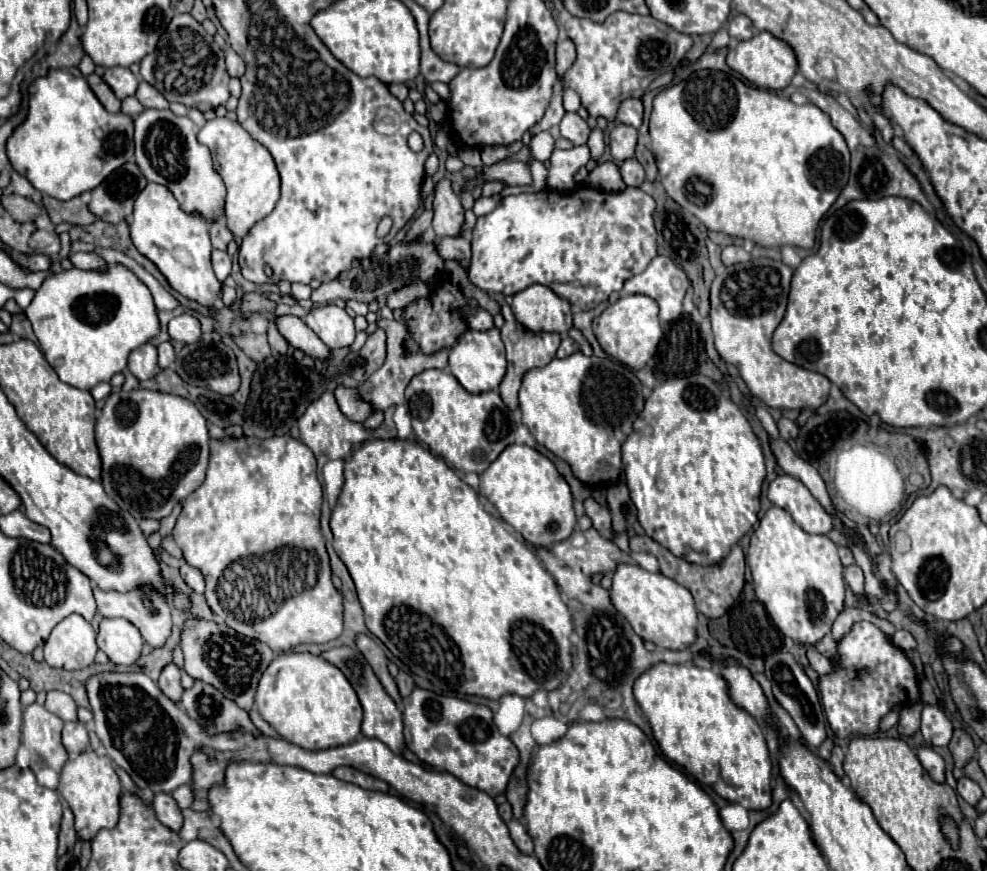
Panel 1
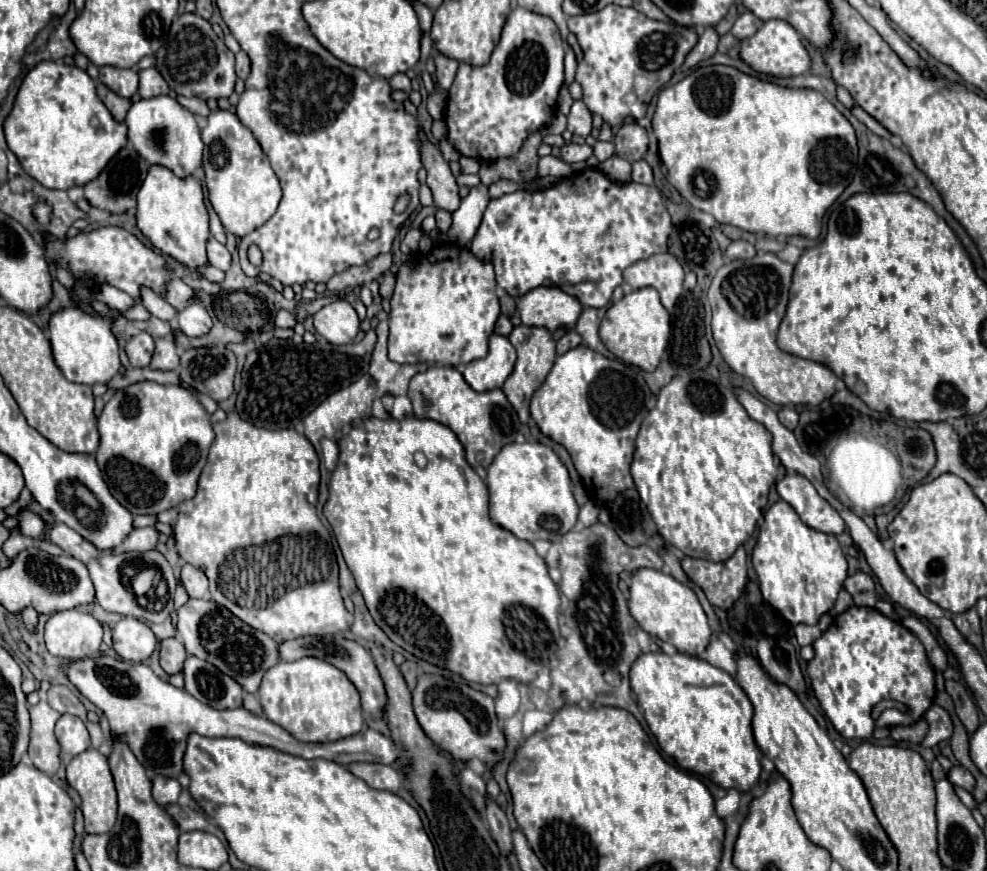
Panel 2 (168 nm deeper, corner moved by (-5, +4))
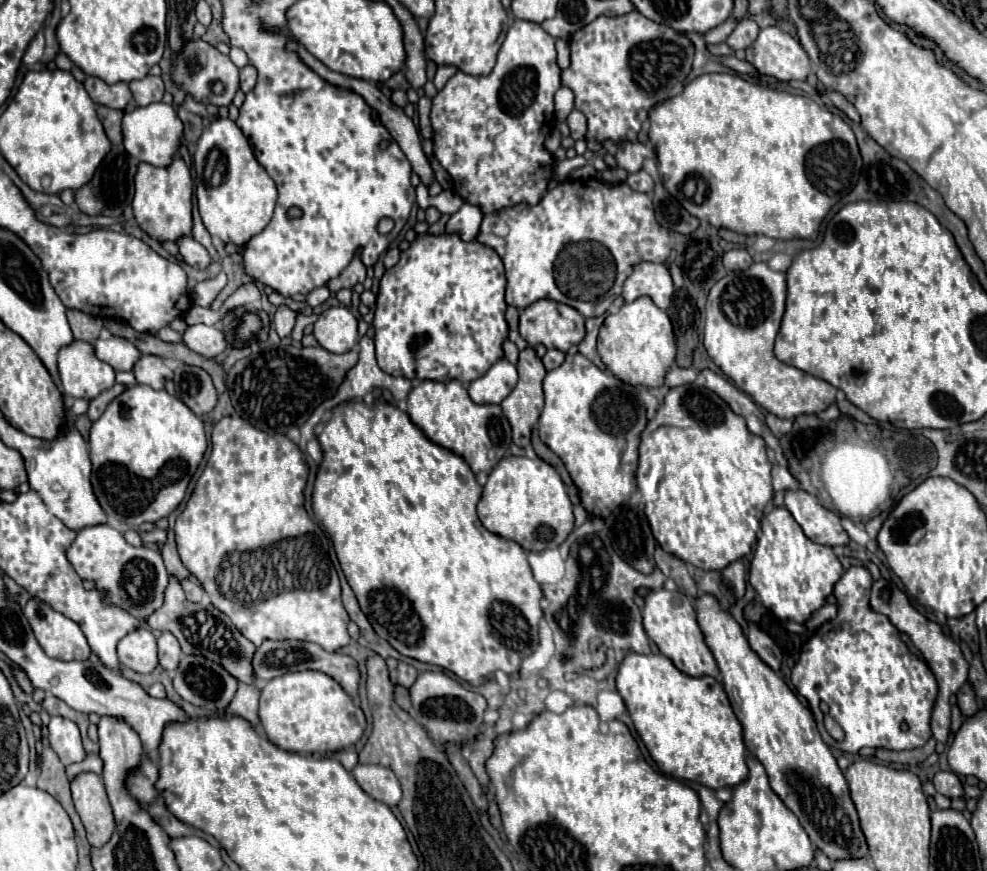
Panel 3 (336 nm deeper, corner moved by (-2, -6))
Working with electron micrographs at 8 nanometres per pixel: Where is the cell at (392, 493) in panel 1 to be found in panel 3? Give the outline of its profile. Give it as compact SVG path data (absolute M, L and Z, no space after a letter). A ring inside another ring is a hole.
M381 398L375 400L373 406L367 406L361 400L351 400L351 402L339 404L337 408L331 410L331 418L325 422L325 428L317 436L317 440L323 450L323 460L319 464L315 486L313 486L313 514L325 526L325 530L333 542L335 554L339 558L339 564L345 572L345 578L347 578L349 586L353 588L353 592L359 600L359 606L361 606L363 614L369 618L373 630L381 638L385 638L395 650L399 650L403 656L411 656L421 662L441 666L441 668L453 672L455 676L459 676L461 680L467 680L473 686L483 684L485 678L497 670L503 670L507 674L519 672L521 660L539 642L537 632L539 632L539 620L543 616L539 602L541 602L543 594L541 594L541 586L537 584L537 580L531 574L531 568L527 562L527 552L519 544L515 544L513 540L507 540L503 536L489 532L479 522L475 506L481 498L483 488L477 484L475 474L471 472L469 464L461 456L455 456L453 452L427 440L425 434L409 420L409 416L405 412L401 412L395 404L389 404Z

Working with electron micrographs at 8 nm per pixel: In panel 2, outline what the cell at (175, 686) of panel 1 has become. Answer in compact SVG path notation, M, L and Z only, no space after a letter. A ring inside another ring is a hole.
M166 638L160 642L160 666L168 676L178 674L186 660L186 650L178 638Z

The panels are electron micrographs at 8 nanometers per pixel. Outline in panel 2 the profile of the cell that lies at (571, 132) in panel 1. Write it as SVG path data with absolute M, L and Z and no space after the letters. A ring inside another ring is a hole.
M576 100L570 108L570 114L568 114L568 130L572 134L578 134L578 136L588 136L592 132L592 114L590 110L584 106L584 102Z

